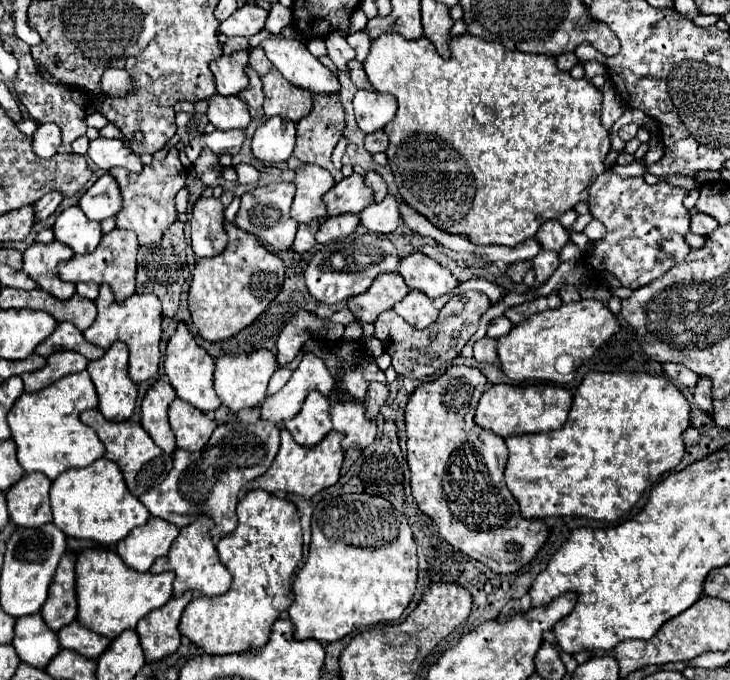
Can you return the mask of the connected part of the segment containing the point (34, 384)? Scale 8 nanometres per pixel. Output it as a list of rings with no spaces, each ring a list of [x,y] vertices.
[[[75,351],[53,353],[51,357],[47,357],[47,365],[43,369],[21,375],[21,379],[25,383],[25,391],[39,391],[43,387],[49,387],[51,383],[55,383],[57,379],[61,379],[65,375],[83,371],[87,367],[87,363],[89,361],[83,359],[83,355],[79,355]]]

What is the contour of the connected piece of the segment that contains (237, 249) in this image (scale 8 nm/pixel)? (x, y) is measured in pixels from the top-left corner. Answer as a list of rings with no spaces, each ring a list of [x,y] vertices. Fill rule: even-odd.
[[[225,223],[225,231],[229,235],[225,251],[211,259],[197,259],[189,287],[187,303],[191,321],[205,341],[233,337],[251,325],[277,297],[285,279],[283,261],[259,239],[255,239],[255,235],[239,229],[233,223]]]

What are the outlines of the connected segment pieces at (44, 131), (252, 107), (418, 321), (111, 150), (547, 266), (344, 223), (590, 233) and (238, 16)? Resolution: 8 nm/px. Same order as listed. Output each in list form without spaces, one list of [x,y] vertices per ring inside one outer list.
[[[55,123],[39,125],[31,137],[31,147],[41,159],[51,159],[61,147],[61,129]]]
[[[245,67],[245,73],[249,77],[249,87],[245,91],[241,91],[237,97],[247,103],[251,117],[263,117],[263,109],[261,109],[261,105],[263,105],[261,79],[259,79],[259,75],[251,67]]]
[[[411,289],[403,301],[399,301],[393,309],[397,315],[401,315],[409,325],[417,329],[425,329],[431,323],[435,323],[441,307],[449,301],[449,297],[439,297],[439,299],[429,299],[427,295],[419,293],[417,289]]]
[[[97,137],[89,143],[87,155],[91,157],[91,161],[97,167],[101,167],[105,171],[109,171],[113,167],[123,167],[131,173],[139,173],[143,169],[139,155],[135,155],[131,149],[127,149],[121,139]]]
[[[539,251],[533,257],[533,271],[539,285],[545,283],[557,267],[559,267],[559,255],[555,251]]]
[[[345,213],[339,217],[327,217],[321,223],[315,239],[317,239],[317,243],[323,243],[323,245],[333,239],[345,239],[355,231],[357,225],[359,225],[359,217],[353,213]]]
[[[591,221],[585,229],[583,229],[583,233],[591,239],[591,241],[599,241],[599,239],[603,239],[603,235],[605,235],[605,227],[603,227],[603,223],[599,223],[599,221]]]
[[[243,5],[239,7],[231,19],[223,21],[219,31],[227,37],[253,37],[265,27],[267,11],[257,5]]]

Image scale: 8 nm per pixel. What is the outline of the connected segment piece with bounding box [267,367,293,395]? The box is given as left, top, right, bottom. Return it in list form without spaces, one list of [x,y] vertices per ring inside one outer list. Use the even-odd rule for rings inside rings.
[[[277,367],[277,371],[273,373],[273,377],[271,377],[271,381],[269,381],[269,389],[267,389],[267,395],[273,395],[273,393],[277,393],[287,381],[289,381],[289,377],[291,377],[291,369],[287,369],[287,367]]]

